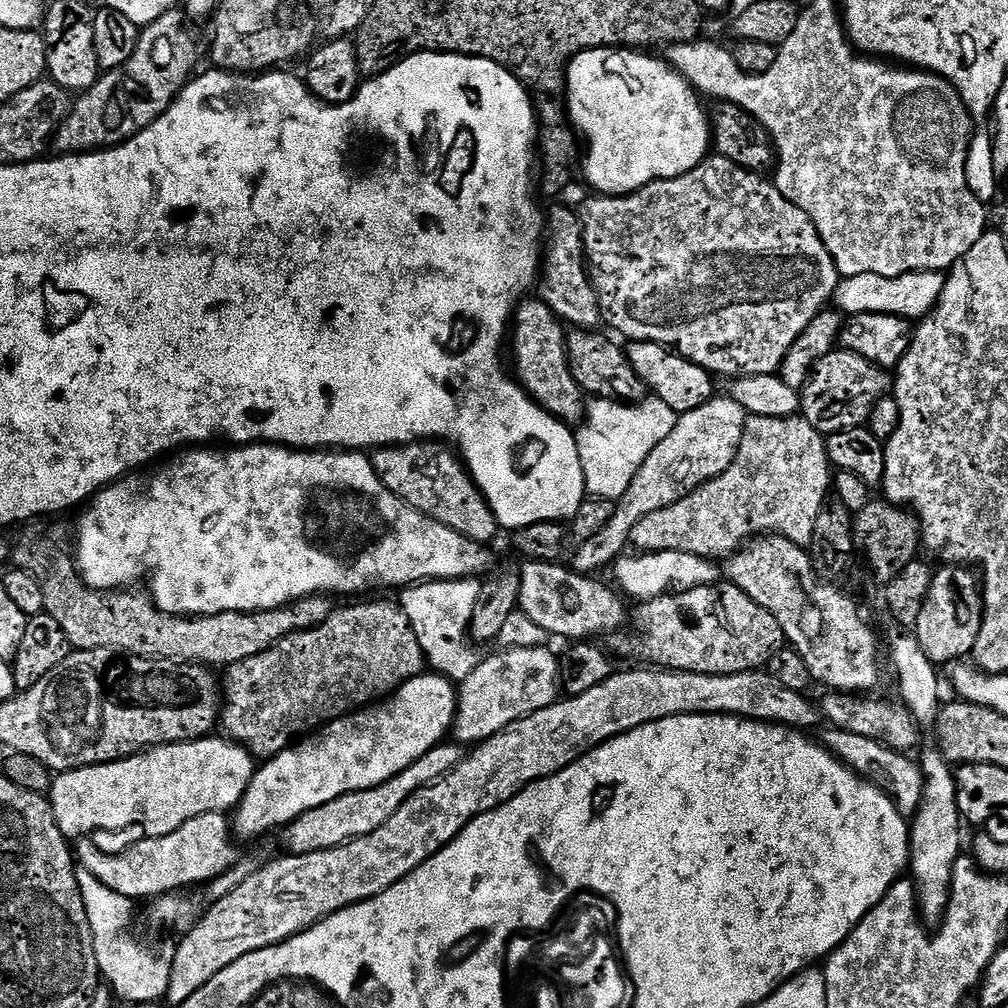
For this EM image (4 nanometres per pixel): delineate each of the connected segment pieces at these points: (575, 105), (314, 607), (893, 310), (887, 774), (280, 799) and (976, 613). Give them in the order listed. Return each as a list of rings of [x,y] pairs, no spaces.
[[[617,46],[615,48],[591,48],[588,52],[583,52],[582,54],[578,54],[577,56],[573,56],[572,63],[568,65],[568,71],[566,73],[566,97],[568,96],[568,102],[566,101],[566,111],[569,120],[571,121],[572,127],[575,129],[577,133],[582,137],[583,143],[584,140],[588,143],[588,153],[583,153],[582,162],[584,158],[584,176],[589,180],[590,183],[593,184],[595,191],[597,193],[606,195],[606,196],[627,196],[629,192],[636,192],[642,186],[646,186],[650,182],[654,182],[655,180],[673,180],[674,178],[678,178],[682,174],[686,174],[690,170],[694,170],[704,159],[709,155],[710,152],[710,116],[706,111],[704,112],[704,108],[700,105],[701,97],[698,95],[695,88],[692,87],[691,84],[688,83],[687,80],[684,79],[683,76],[680,75],[679,72],[673,70],[663,59],[655,60],[654,57],[648,56],[652,54],[645,54],[640,50],[629,50],[623,46]]]
[[[44,528],[41,532],[28,532],[24,540],[15,541],[10,557],[11,563],[30,574],[42,586],[44,611],[52,616],[62,630],[66,630],[66,638],[73,649],[89,652],[105,648],[115,652],[123,652],[129,656],[141,656],[147,660],[169,660],[175,664],[203,664],[216,670],[227,669],[229,664],[242,662],[246,658],[254,658],[254,654],[262,654],[262,650],[270,650],[282,638],[307,628],[317,628],[334,610],[327,595],[306,596],[283,608],[271,608],[265,612],[223,612],[213,616],[171,616],[163,612],[152,601],[147,591],[140,590],[101,590],[89,588],[80,576],[76,567],[76,557],[69,544],[70,536],[60,528]]]
[[[907,272],[901,276],[882,274],[845,276],[836,288],[834,304],[841,313],[848,316],[873,312],[903,316],[909,322],[916,322],[935,309],[936,303],[940,301],[945,279],[944,272]]]
[[[825,727],[822,743],[824,749],[846,765],[851,772],[870,781],[876,788],[881,788],[894,802],[897,810],[906,818],[915,817],[924,802],[924,773],[921,765],[911,759],[911,755],[903,752],[895,752],[893,748],[887,748],[882,742],[874,738],[865,738],[859,734],[850,734],[850,730]]]
[[[421,674],[406,681],[391,696],[332,720],[285,752],[279,752],[272,759],[263,761],[253,771],[250,786],[234,809],[236,817],[233,815],[230,820],[233,833],[241,841],[252,840],[271,828],[278,830],[291,824],[306,810],[314,810],[318,806],[326,806],[326,802],[334,802],[334,798],[342,798],[342,794],[373,788],[394,778],[399,772],[406,770],[406,766],[418,762],[422,754],[435,748],[451,733],[457,703],[458,692],[453,681],[439,674]]]
[[[944,566],[933,575],[930,582],[930,594],[926,594],[926,602],[922,606],[922,614],[918,614],[918,622],[914,629],[914,635],[918,646],[937,666],[953,665],[971,657],[974,650],[974,642],[978,642],[978,634],[982,630],[984,621],[984,590],[982,580],[971,567],[968,566]]]

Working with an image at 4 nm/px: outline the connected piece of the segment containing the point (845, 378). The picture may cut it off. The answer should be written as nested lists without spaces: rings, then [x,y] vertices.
[[[840,346],[814,366],[812,376],[802,389],[800,412],[814,430],[829,437],[847,428],[867,425],[874,406],[878,406],[880,399],[889,392],[890,376],[885,369],[862,358],[862,354],[847,352]]]

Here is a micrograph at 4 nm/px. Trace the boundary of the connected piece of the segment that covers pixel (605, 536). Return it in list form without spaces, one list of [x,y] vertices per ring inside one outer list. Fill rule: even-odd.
[[[727,394],[713,395],[712,400],[698,406],[698,410],[690,410],[677,415],[674,430],[670,430],[670,434],[666,434],[666,438],[662,438],[662,442],[658,442],[658,446],[654,446],[654,450],[650,450],[650,458],[646,458],[646,462],[642,462],[638,474],[634,474],[634,482],[630,486],[630,490],[626,490],[626,494],[622,494],[616,501],[614,518],[610,518],[610,522],[606,522],[605,528],[599,534],[594,534],[594,538],[590,538],[590,542],[581,544],[575,549],[576,557],[570,561],[571,567],[575,571],[585,574],[596,574],[599,573],[596,572],[599,568],[604,568],[607,564],[608,567],[615,565],[616,561],[625,555],[626,549],[629,547],[634,526],[638,526],[638,522],[642,522],[642,518],[646,518],[646,514],[654,514],[654,510],[674,506],[674,502],[686,498],[706,482],[718,478],[718,474],[722,474],[735,462],[740,443],[744,441],[744,427],[748,424],[748,418],[748,411],[742,406],[738,406],[738,402],[734,402],[732,397]]]

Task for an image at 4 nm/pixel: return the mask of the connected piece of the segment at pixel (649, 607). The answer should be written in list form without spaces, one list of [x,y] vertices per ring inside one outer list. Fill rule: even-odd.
[[[717,582],[710,586],[698,586],[691,588],[685,592],[674,592],[666,596],[655,596],[653,600],[645,600],[635,605],[634,611],[630,616],[630,629],[632,633],[629,636],[621,635],[617,642],[616,648],[622,655],[637,656],[637,661],[643,662],[648,666],[655,666],[658,668],[667,668],[670,672],[697,672],[698,674],[742,674],[743,672],[754,672],[763,669],[767,665],[768,659],[775,654],[779,648],[785,647],[786,641],[784,639],[784,631],[782,626],[778,624],[778,618],[774,618],[774,614],[770,614],[770,610],[762,610],[762,606],[758,606],[758,602],[754,602],[754,598],[750,598],[742,590],[738,590],[736,584],[727,582]]]

